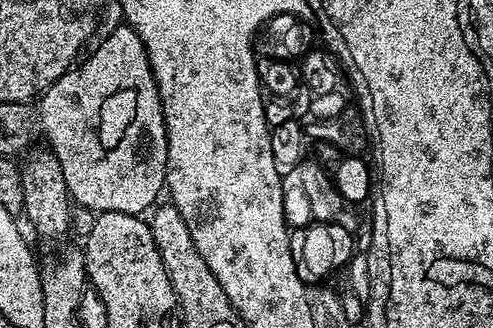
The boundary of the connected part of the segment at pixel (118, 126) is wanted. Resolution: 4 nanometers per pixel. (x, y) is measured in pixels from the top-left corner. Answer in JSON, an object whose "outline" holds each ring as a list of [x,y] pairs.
{"outline":[[[118,24],[101,43],[93,50],[90,58],[82,57],[62,78],[56,78],[46,90],[40,95],[41,102],[41,130],[45,133],[48,149],[61,162],[63,168],[63,180],[67,180],[69,197],[74,203],[86,206],[92,212],[123,212],[124,214],[144,215],[158,201],[160,194],[166,189],[165,173],[167,172],[167,128],[163,120],[163,108],[159,100],[159,92],[155,84],[155,76],[149,67],[147,48],[143,40],[130,26]]]}

